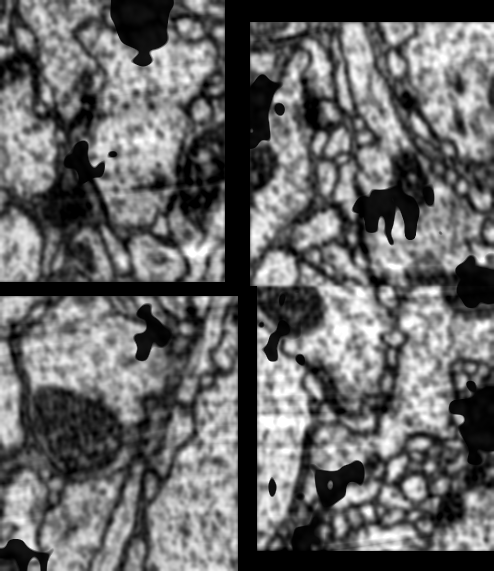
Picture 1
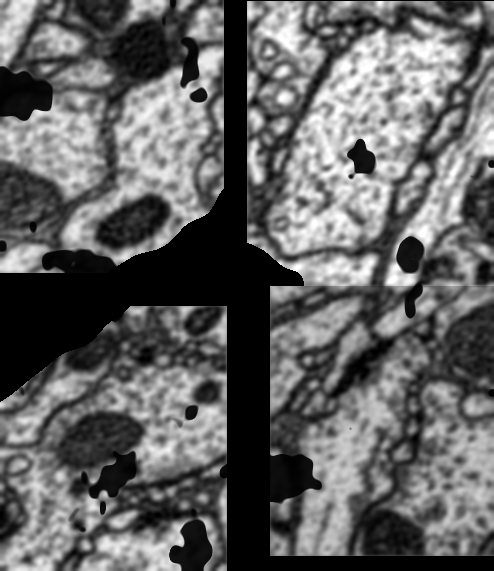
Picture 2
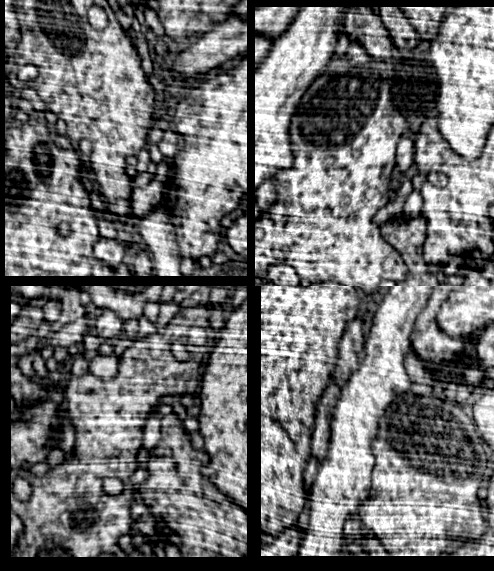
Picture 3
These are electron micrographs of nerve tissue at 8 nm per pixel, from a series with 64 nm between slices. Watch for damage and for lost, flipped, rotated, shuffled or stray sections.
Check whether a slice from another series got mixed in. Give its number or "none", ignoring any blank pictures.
none

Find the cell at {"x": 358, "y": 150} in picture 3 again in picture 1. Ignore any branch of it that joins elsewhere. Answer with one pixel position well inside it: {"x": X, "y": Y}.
{"x": 136, "y": 129}

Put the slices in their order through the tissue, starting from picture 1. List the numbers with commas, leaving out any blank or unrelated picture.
1, 2, 3

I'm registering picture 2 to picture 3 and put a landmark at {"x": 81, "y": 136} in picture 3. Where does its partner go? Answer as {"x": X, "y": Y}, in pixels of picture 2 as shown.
{"x": 213, "y": 370}

